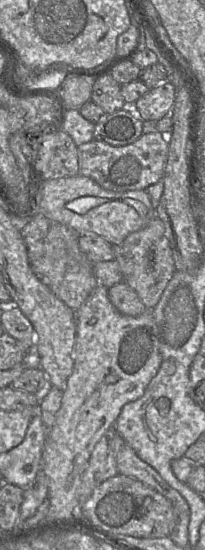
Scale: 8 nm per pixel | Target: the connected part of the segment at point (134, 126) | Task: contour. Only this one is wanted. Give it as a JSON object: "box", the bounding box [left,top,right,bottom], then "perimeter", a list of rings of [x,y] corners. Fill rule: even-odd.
{"box":[94,104,143,146],"perimeter":[[[126,104],[113,113],[105,113],[95,124],[94,140],[103,141],[112,146],[125,146],[137,141],[143,134],[143,121],[138,117],[135,104]]]}

